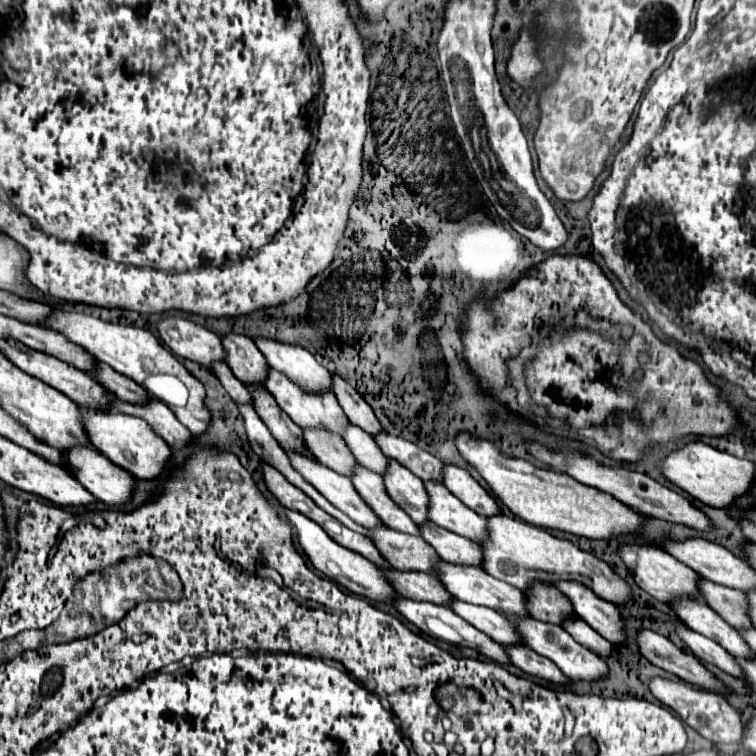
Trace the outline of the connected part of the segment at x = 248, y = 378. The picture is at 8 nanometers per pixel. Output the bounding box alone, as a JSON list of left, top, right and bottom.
[221,335,265,385]

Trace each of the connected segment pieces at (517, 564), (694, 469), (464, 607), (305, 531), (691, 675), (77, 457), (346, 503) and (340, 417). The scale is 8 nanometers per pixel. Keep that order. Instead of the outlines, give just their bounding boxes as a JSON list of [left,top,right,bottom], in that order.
[[479,515,631,603],[659,441,755,507],[449,599,523,645],[285,511,395,601],[637,629,725,693],[61,445,133,505],[289,451,381,527],[265,369,347,433]]

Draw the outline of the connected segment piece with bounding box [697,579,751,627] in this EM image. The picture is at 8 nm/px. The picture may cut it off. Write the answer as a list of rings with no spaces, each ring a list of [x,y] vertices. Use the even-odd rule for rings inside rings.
[[[697,579],[697,589],[701,599],[717,613],[721,615],[729,625],[733,627],[751,627],[751,621],[747,617],[747,603],[745,595],[737,589],[713,583],[709,579]]]

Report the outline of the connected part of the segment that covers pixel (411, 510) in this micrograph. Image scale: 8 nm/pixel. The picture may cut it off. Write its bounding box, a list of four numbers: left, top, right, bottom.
[383,459,427,523]

